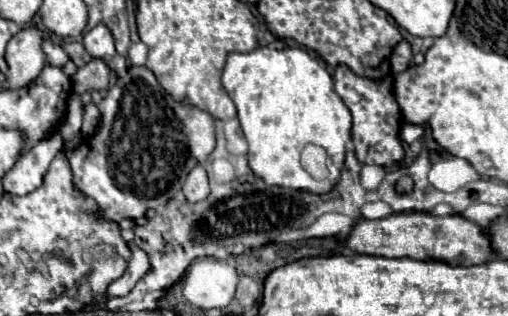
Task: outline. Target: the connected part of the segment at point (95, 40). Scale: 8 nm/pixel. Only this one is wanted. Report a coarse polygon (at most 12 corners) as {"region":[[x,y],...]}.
{"region":[[97,24],[83,36],[93,58],[115,56],[113,34]]}

